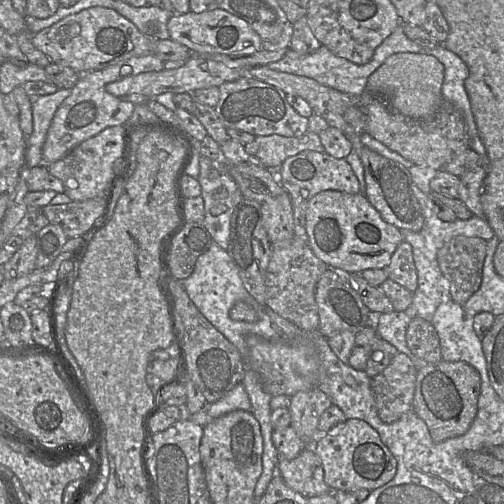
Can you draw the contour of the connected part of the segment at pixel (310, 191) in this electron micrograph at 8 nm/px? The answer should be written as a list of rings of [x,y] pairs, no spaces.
[[[304,150],[287,158],[280,166],[280,183],[288,192],[293,208],[294,235],[308,241],[306,208],[309,200],[325,190],[337,190],[349,194],[360,192],[359,181],[350,164],[344,158],[335,158],[326,152]]]

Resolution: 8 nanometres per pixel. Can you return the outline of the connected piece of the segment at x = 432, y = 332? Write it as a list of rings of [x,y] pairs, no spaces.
[[[421,317],[411,318],[406,331],[406,343],[413,355],[423,359],[439,347],[439,337],[434,326]]]

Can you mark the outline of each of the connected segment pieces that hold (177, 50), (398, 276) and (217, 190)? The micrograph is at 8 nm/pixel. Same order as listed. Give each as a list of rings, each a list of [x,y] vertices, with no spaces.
[[[95,6],[84,9],[76,14],[69,15],[52,26],[45,28],[32,36],[33,45],[45,53],[52,63],[67,66],[79,72],[92,72],[101,70],[132,57],[154,56],[167,61],[187,61],[191,50],[172,39],[157,39],[152,35],[143,34],[130,20],[119,14],[114,9]]]
[[[403,240],[391,256],[390,263],[384,268],[388,278],[402,285],[410,292],[417,289],[417,271],[413,260],[411,245]]]
[[[200,156],[200,172],[197,180],[201,185],[201,197],[204,200],[204,218],[202,220],[204,226],[209,231],[213,240],[224,250],[228,249],[230,232],[231,232],[231,216],[235,207],[244,198],[237,183],[228,172],[223,172],[218,178],[210,179],[208,173],[212,168],[212,159]]]

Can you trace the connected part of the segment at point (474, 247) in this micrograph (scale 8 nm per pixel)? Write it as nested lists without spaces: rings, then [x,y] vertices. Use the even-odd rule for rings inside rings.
[[[458,235],[438,251],[438,263],[450,283],[456,286],[454,301],[465,302],[480,288],[487,241]]]

